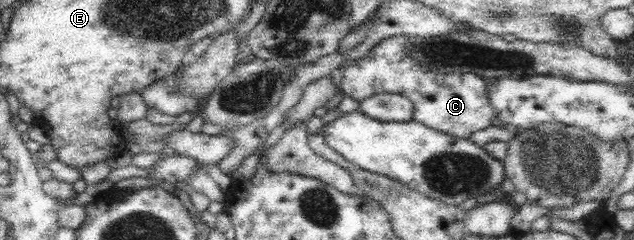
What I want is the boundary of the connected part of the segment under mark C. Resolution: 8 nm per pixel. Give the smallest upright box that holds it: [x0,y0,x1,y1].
[338,36,496,138]

